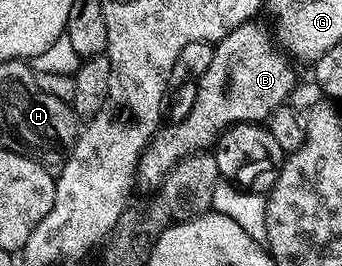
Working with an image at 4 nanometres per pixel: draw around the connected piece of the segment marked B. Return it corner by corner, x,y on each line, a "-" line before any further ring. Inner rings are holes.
257,22
240,24
230,34
226,34
214,47
214,58
198,81
200,89
192,100
192,109
185,114
184,120
177,124
161,127
152,138
152,143
144,149
138,169
138,180
142,185
163,184
164,177
178,161
185,156
191,156
201,150
208,150
220,139
220,135
233,124
251,124
253,122
264,122
271,117
273,112
285,107
289,103
288,95
296,88
296,72
292,69
293,61
272,41
272,36

